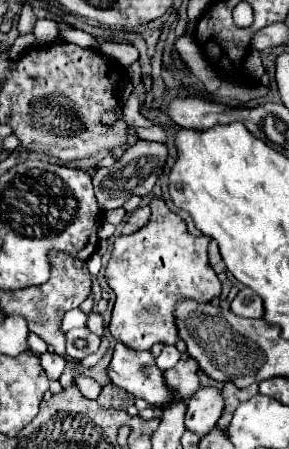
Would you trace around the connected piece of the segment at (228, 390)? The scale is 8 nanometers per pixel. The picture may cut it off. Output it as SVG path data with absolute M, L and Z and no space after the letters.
M227 381L227 383L223 385L221 391L223 391L223 397L225 397L225 409L223 409L221 419L217 421L217 425L219 425L221 429L227 427L229 421L233 419L233 411L237 409L237 405L239 405L241 401L247 401L249 397L253 397L253 395L257 393L257 387L259 387L259 383L253 383L253 385L245 387L245 389L235 387L231 381Z

